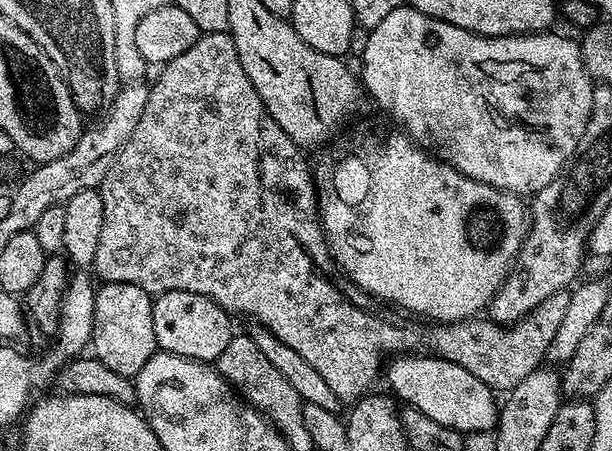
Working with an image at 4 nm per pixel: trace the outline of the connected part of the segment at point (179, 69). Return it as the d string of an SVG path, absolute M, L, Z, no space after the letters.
M222 31L201 34L197 43L190 45L190 49L182 53L182 57L174 57L174 61L163 64L159 71L160 76L157 77L156 84L153 82L148 90L146 110L138 121L138 129L134 129L130 141L126 141L126 145L120 150L120 156L116 158L116 163L106 173L103 183L98 188L102 197L102 234L98 237L98 253L95 254L91 265L97 280L104 283L138 285L138 289L147 291L153 297L163 295L165 291L198 293L213 299L219 307L223 307L233 316L253 315L259 326L265 327L267 331L274 333L274 337L278 337L278 341L290 345L290 349L295 349L300 356L306 357L306 361L310 361L310 365L314 365L314 369L322 373L326 385L334 389L334 393L341 401L363 399L373 390L372 382L378 377L381 378L386 360L405 353L427 353L429 356L454 362L455 365L462 366L467 372L478 377L478 380L500 393L507 393L522 381L526 381L526 377L530 377L530 373L537 371L547 360L550 343L564 320L566 309L569 308L571 290L559 291L546 297L546 301L542 301L538 309L534 309L527 317L511 325L494 323L487 317L461 319L458 323L429 325L424 321L409 321L399 314L387 315L383 311L385 308L377 300L338 270L336 261L328 249L328 240L324 238L324 227L320 224L318 191L316 195L316 187L312 184L312 171L304 160L305 152L280 128L274 121L274 117L270 117L266 105L262 105L262 97L258 97L258 89L250 85L250 77L246 77L246 69L242 69L242 61L238 61L238 49L234 49L231 34Z

